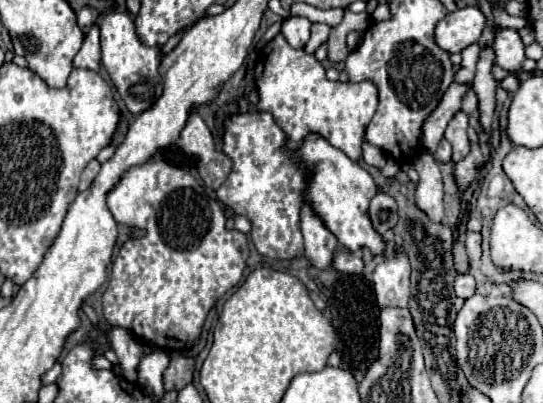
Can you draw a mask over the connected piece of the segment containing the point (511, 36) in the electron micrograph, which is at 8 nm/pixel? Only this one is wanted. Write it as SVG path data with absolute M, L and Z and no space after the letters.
M499 30L495 36L495 54L497 66L507 72L517 72L525 60L525 46L517 30Z

